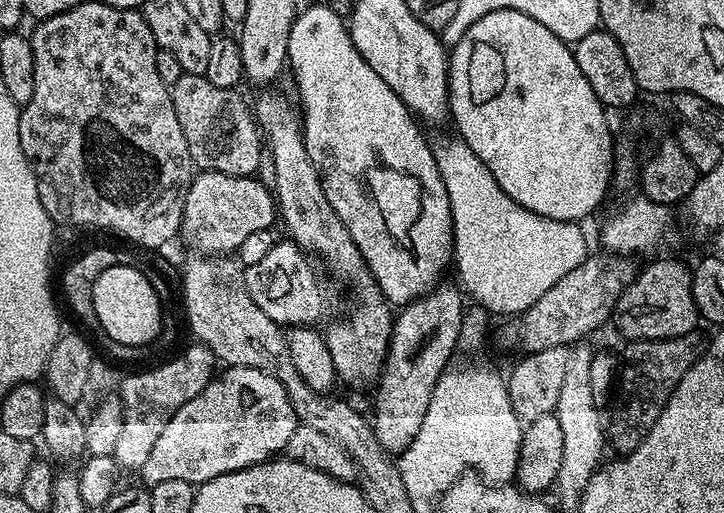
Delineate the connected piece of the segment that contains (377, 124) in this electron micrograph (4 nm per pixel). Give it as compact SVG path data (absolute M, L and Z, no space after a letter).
M320 2L297 15L290 30L287 67L296 75L306 154L320 172L326 202L334 206L334 214L350 230L350 238L354 238L354 246L358 246L385 301L403 306L431 292L445 279L444 271L454 260L452 214L432 144L424 137L417 117L358 54L345 17L334 14L327 3Z

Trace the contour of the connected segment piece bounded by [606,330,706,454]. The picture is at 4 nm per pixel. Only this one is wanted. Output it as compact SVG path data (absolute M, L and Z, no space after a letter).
M700 330L682 334L678 338L665 340L634 340L625 343L624 360L618 364L618 392L621 400L612 408L612 420L607 421L606 436L617 448L617 453L627 454L641 444L644 436L658 422L666 402L674 394L678 382L694 366L694 362L703 354L706 347L706 336Z

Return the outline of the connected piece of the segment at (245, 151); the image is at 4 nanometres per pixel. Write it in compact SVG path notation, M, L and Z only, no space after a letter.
M186 74L170 85L170 91L178 126L182 126L182 134L186 134L186 146L197 169L231 176L255 177L259 173L260 157L266 152L260 125L249 101L247 104L237 89L214 86L205 76Z

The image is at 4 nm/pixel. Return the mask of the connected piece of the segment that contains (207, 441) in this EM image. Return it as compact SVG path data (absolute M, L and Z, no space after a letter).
M233 365L222 372L213 377L201 394L195 395L190 402L186 402L167 422L161 436L154 442L146 462L138 470L138 476L141 476L141 483L145 487L166 482L167 479L181 479L199 486L222 474L264 463L287 449L299 420L294 414L289 395L286 394L282 384L273 375L268 375L257 368Z

